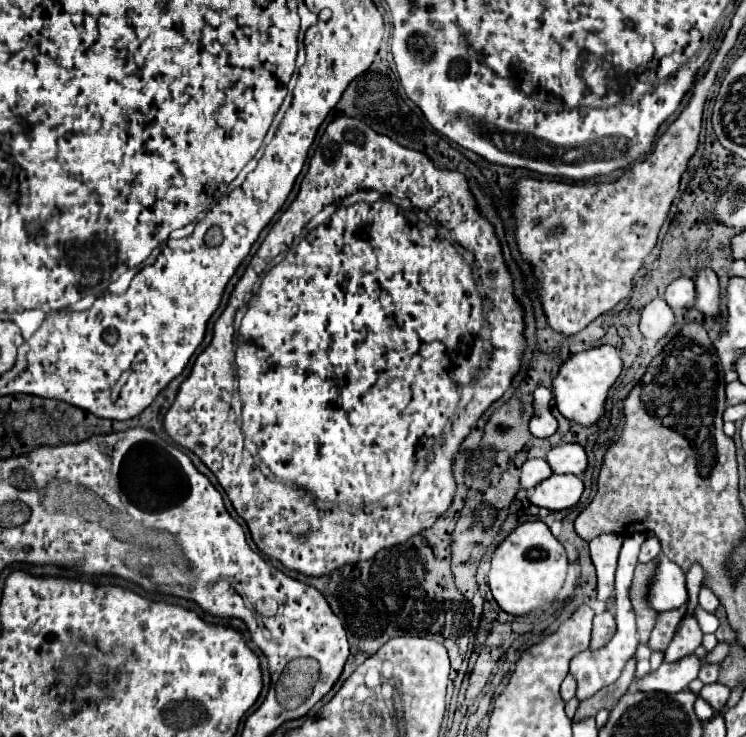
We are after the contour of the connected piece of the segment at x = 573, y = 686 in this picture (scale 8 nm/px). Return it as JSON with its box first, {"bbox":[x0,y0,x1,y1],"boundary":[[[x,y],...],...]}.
{"bbox":[560,673,577,702],"boundary":[[[568,673],[561,684],[560,695],[564,702],[569,701],[576,695],[577,684],[572,674]]]}

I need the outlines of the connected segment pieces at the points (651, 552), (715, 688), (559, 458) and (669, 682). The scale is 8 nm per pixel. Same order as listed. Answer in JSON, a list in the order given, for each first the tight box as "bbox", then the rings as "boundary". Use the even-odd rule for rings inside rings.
[{"bbox":[640,536,662,562],"boundary":[[[648,536],[646,542],[642,544],[642,550],[640,550],[640,562],[650,562],[650,560],[654,560],[660,552],[662,552],[660,540],[656,540],[656,536]]]},{"bbox":[700,682,730,712],"boundary":[[[720,682],[706,684],[706,686],[700,690],[700,696],[718,712],[718,710],[724,706],[724,702],[728,700],[728,696],[730,696],[730,688],[724,686],[724,684],[720,684]]]},{"bbox":[548,442,588,474],"boundary":[[[560,442],[548,452],[548,464],[556,474],[582,474],[588,466],[588,454],[580,444]]]},{"bbox":[636,656,700,692],"boundary":[[[684,656],[684,660],[676,660],[672,664],[664,662],[656,672],[650,672],[646,678],[636,682],[636,688],[642,692],[682,692],[688,688],[692,680],[698,678],[700,672],[700,658],[694,656]]]}]

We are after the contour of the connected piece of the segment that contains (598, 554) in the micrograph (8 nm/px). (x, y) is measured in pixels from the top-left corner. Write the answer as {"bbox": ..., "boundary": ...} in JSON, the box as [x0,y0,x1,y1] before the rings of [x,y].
{"bbox":[590,532,624,602],"boundary":[[[614,532],[600,534],[594,540],[590,540],[590,554],[598,574],[598,600],[602,602],[608,600],[614,588],[614,572],[616,572],[616,562],[622,542],[624,538],[616,536]]]}

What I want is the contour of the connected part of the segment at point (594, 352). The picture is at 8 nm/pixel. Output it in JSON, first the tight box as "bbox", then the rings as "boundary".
{"bbox":[552,346,622,426],"boundary":[[[598,346],[570,356],[560,366],[560,372],[552,384],[556,408],[568,420],[574,420],[582,426],[596,424],[606,414],[606,398],[610,388],[618,380],[620,372],[622,372],[622,358],[620,358],[620,350],[614,346]]]}

